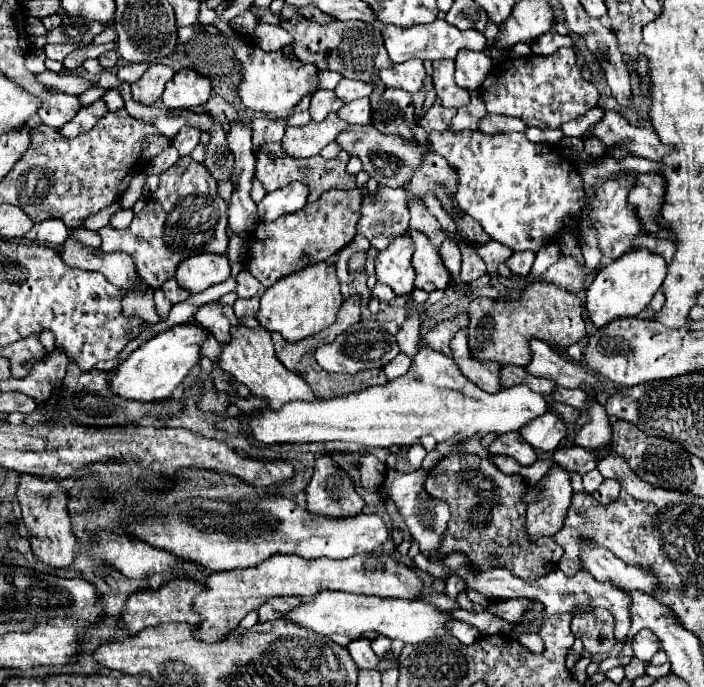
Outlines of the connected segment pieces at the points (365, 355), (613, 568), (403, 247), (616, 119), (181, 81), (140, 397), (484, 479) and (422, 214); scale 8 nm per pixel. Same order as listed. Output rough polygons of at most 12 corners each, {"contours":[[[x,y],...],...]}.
{"contours":[[[359,321],[315,359],[329,373],[385,367],[401,351],[379,321]],[[581,541],[583,569],[625,593],[651,595],[653,571],[627,565],[605,547]],[[403,235],[375,259],[377,281],[413,291],[413,245]],[[605,111],[589,133],[607,149],[661,161],[665,147],[653,129]],[[181,69],[163,91],[167,109],[191,109],[211,97],[211,81]],[[175,325],[117,365],[109,389],[161,401],[199,363],[207,331]],[[447,455],[425,491],[449,505],[441,559],[541,579],[563,555],[525,529],[525,479]],[[409,191],[411,227],[435,247],[445,239],[439,221]]]}

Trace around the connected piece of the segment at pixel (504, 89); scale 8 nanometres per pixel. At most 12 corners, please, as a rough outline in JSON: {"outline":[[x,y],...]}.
{"outline":[[571,47],[497,63],[489,113],[559,129],[597,107]]}

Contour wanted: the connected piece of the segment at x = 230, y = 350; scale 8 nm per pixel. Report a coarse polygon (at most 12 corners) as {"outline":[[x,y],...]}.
{"outline":[[243,325],[221,345],[219,367],[267,397],[315,401],[311,387],[283,367],[271,333]]}

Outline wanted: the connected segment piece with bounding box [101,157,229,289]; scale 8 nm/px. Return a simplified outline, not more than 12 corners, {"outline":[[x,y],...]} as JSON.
{"outline":[[181,157],[121,237],[151,289],[183,259],[227,253],[227,203]]}

